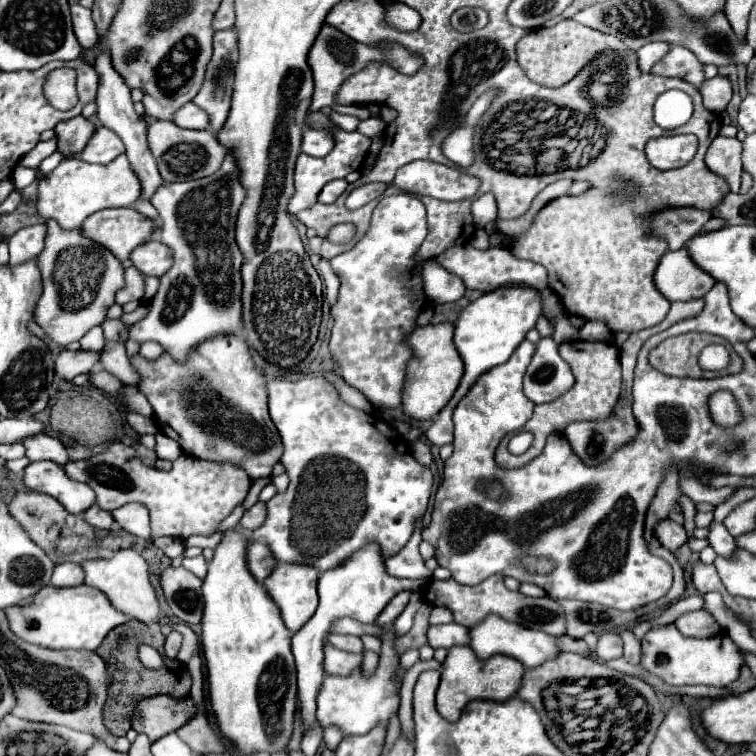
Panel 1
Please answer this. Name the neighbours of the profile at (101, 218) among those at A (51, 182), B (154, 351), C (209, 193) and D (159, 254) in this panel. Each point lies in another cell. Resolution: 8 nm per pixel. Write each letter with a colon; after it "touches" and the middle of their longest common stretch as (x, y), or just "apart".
A: touches (104, 209)
B: apart
C: touches (160, 227)
D: touches (140, 246)

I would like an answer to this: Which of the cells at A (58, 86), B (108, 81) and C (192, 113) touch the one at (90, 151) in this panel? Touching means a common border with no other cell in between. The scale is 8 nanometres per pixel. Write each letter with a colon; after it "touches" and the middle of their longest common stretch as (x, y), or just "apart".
A: apart
B: touches (117, 135)
C: apart

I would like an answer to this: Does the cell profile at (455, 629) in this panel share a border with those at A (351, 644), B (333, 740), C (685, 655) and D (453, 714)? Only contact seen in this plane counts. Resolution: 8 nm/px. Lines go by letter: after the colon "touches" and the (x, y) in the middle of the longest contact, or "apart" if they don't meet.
A: apart
B: apart
C: apart
D: touches (458, 645)

